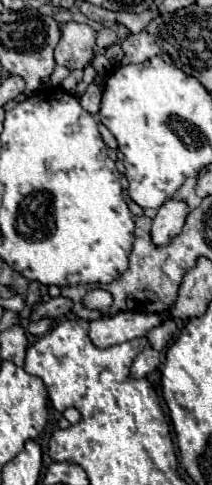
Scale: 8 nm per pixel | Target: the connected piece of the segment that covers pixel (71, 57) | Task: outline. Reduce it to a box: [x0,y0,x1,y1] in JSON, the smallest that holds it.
[55,23,95,71]

